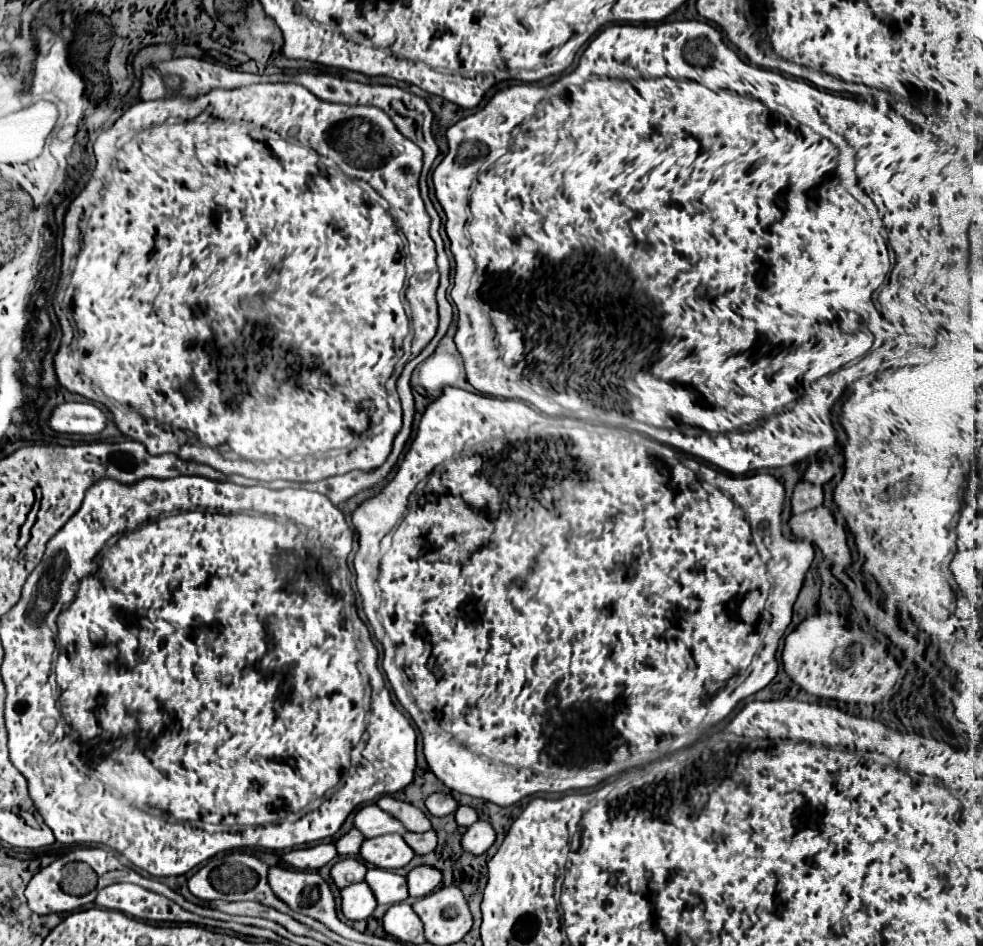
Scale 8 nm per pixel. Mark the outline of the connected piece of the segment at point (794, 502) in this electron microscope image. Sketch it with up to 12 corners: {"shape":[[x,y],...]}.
{"shape":[[798,483],[792,491],[790,513],[822,505],[822,487]]}

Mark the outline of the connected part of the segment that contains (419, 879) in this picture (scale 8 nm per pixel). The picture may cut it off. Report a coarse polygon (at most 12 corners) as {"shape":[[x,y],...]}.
{"shape":[[420,865],[406,875],[408,895],[430,895],[442,881],[436,867]]}

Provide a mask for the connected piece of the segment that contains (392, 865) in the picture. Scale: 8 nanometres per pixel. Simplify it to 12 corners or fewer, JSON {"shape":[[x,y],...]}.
{"shape":[[402,835],[364,839],[360,859],[378,869],[408,865],[414,851]]}

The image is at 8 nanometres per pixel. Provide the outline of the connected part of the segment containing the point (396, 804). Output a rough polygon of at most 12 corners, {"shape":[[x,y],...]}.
{"shape":[[394,797],[376,801],[412,833],[430,831],[420,809]]}

